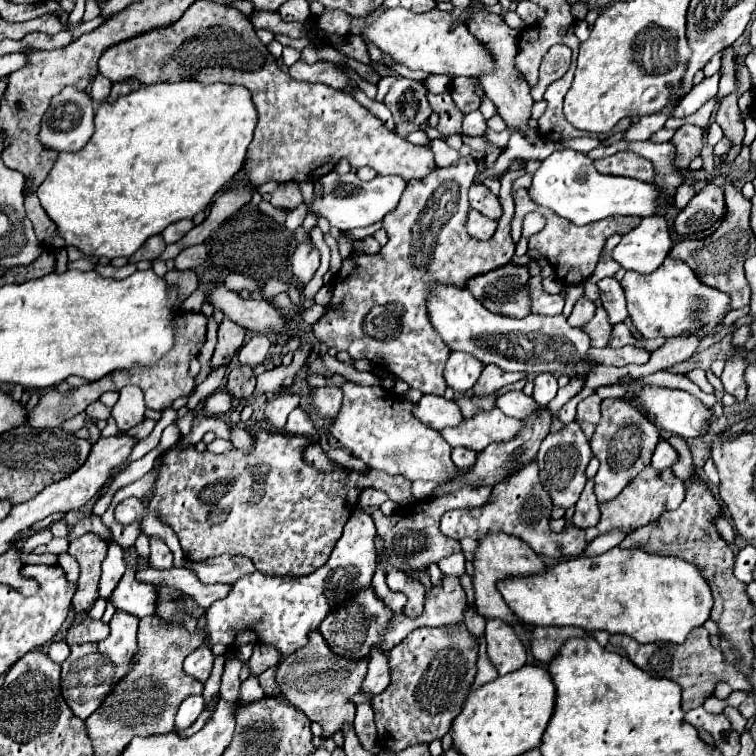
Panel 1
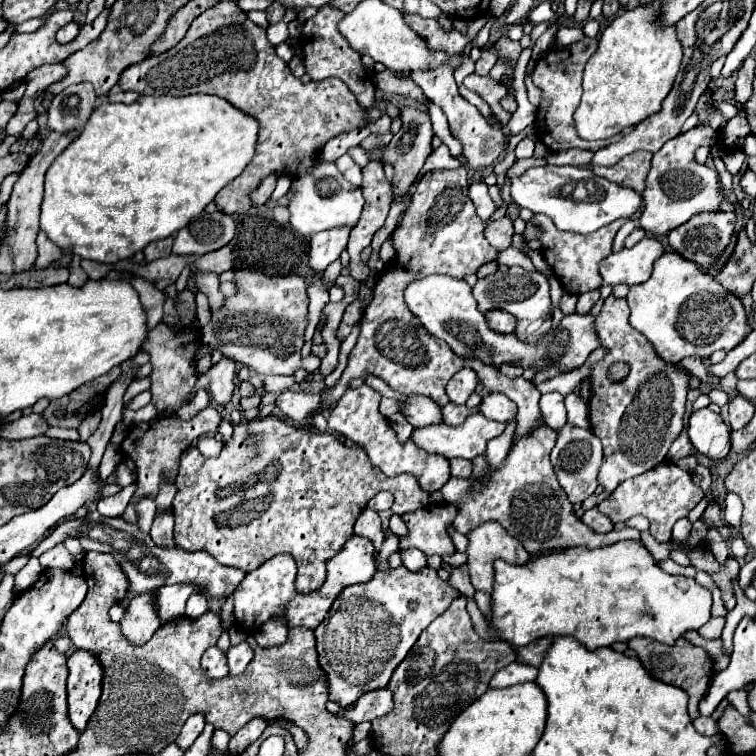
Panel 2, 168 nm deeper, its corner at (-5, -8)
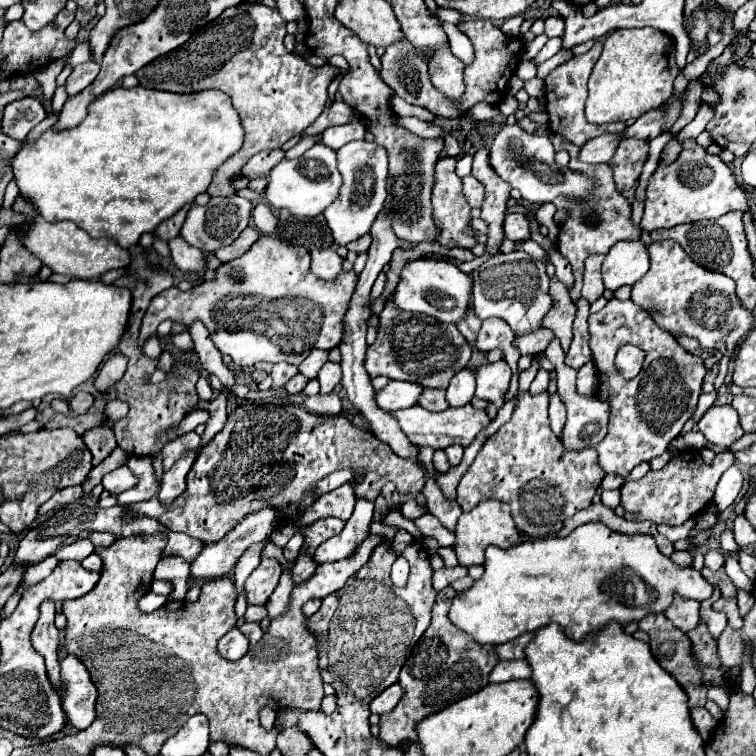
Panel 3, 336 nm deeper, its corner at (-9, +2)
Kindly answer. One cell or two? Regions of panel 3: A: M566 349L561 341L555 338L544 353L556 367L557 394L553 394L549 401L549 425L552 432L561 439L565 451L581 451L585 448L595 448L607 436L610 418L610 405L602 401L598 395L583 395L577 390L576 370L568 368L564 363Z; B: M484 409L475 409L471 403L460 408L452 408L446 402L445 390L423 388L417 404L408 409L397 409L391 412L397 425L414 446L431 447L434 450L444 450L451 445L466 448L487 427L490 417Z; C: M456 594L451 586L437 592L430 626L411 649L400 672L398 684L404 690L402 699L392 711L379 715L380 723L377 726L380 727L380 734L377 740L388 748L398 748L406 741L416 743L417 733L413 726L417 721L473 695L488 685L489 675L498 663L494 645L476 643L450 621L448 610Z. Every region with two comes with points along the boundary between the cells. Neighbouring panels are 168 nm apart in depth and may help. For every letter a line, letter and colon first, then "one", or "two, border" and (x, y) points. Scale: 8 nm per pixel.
A: two, border (557, 394), (564, 405), (566, 413), (561, 439)
B: two, border (416, 404), (435, 411), (444, 410), (448, 407)
C: one

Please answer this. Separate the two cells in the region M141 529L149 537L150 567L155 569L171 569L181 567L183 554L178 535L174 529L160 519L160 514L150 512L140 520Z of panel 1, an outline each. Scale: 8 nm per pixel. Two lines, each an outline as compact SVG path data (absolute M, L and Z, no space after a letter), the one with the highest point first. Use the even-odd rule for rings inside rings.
M156 512L146 514L146 518L140 520L140 527L148 537L157 536L163 539L171 549L174 557L173 565L175 567L182 566L185 554L183 554L178 535L172 527L160 519L160 514L156 514Z
M151 536L149 537L149 545L151 548L149 557L150 567L155 569L171 569L171 567L174 567L174 557L171 549L169 549L163 539Z

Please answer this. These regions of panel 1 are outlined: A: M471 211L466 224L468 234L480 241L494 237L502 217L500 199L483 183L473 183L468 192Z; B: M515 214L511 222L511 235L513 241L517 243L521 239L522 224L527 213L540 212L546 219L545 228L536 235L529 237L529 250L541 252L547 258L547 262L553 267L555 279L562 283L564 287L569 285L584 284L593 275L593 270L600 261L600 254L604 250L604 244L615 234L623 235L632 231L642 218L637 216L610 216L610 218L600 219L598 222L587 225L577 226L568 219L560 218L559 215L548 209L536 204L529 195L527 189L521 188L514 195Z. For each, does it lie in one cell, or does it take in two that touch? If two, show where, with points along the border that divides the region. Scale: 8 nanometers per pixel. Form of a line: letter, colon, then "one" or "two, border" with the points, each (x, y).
A: two, border (471, 208), (484, 214), (497, 221)
B: one

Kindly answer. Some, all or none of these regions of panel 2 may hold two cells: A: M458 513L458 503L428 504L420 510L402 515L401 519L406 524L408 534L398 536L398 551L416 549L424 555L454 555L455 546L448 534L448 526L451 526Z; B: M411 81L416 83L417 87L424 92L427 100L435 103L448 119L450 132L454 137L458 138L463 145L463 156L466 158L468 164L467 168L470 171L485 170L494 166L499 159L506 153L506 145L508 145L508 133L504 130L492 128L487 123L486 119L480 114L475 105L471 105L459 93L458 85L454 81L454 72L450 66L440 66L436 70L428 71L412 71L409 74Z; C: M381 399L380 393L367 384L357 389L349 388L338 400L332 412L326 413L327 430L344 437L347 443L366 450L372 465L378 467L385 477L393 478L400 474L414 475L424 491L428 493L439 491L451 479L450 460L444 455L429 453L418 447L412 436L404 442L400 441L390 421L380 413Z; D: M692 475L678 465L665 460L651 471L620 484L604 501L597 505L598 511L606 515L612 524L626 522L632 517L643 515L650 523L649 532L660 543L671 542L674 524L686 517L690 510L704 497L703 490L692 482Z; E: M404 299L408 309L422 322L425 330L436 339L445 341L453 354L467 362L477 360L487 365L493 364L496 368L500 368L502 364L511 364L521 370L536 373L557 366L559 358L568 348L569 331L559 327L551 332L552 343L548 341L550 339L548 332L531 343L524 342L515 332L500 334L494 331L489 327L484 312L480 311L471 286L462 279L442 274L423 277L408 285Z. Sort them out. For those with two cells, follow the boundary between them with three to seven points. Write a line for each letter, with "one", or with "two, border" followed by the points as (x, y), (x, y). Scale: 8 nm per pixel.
A: one
B: one
C: one
D: one
E: one

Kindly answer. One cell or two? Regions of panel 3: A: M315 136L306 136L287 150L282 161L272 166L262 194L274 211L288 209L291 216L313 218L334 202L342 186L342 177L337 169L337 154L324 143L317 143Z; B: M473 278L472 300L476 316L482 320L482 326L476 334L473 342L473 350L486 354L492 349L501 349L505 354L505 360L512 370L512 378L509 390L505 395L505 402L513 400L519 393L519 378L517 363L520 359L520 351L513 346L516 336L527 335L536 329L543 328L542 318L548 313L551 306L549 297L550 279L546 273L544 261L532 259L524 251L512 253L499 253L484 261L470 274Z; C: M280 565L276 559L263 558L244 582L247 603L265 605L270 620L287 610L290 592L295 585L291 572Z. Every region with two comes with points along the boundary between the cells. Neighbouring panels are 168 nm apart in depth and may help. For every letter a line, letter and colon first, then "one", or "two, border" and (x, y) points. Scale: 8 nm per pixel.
A: two, border (316, 144), (308, 148), (300, 156), (294, 158), (284, 157)
B: two, border (482, 320), (491, 317), (500, 318), (516, 335)
C: two, border (283, 570), (275, 588), (265, 605)

